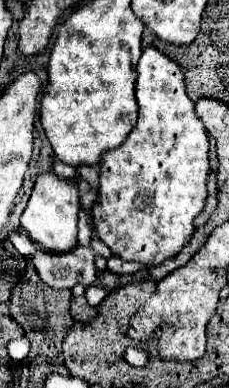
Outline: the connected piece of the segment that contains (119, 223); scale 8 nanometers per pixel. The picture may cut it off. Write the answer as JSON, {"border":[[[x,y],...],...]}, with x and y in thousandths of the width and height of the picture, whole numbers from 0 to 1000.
{"border":[[[642,121],[598,162],[598,265],[607,265],[607,307],[598,322],[581,327],[581,338],[555,348],[555,358],[485,384],[485,389],[450,389],[441,399],[441,420],[432,420],[432,497],[424,497],[424,518],[406,523],[397,539],[397,559],[406,559],[406,585],[432,601],[441,621],[537,673],[590,673],[590,678],[624,678],[624,683],[694,683],[721,668],[764,662],[799,631],[825,626],[834,606],[843,606],[843,564],[878,549],[878,539],[895,534],[895,513],[904,513],[904,451],[913,451],[913,358],[904,358],[904,332],[895,322],[869,312],[869,302],[852,296],[852,271],[843,260],[817,250],[808,235],[808,193],[790,183],[790,173],[747,157],[729,142],[712,142],[703,131],[686,131],[677,121]]]}

